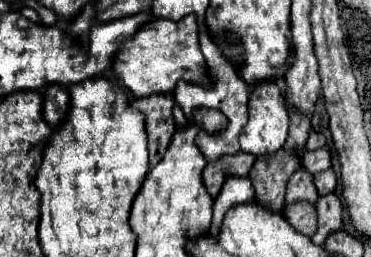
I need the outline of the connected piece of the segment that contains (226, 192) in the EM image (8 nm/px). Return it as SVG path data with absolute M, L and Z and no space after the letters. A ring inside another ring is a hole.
M234 175L234 179L226 179L226 187L222 187L220 195L214 199L214 217L212 217L212 227L208 231L214 239L218 237L228 207L234 207L238 203L254 203L254 187L248 177L238 179L238 175Z

